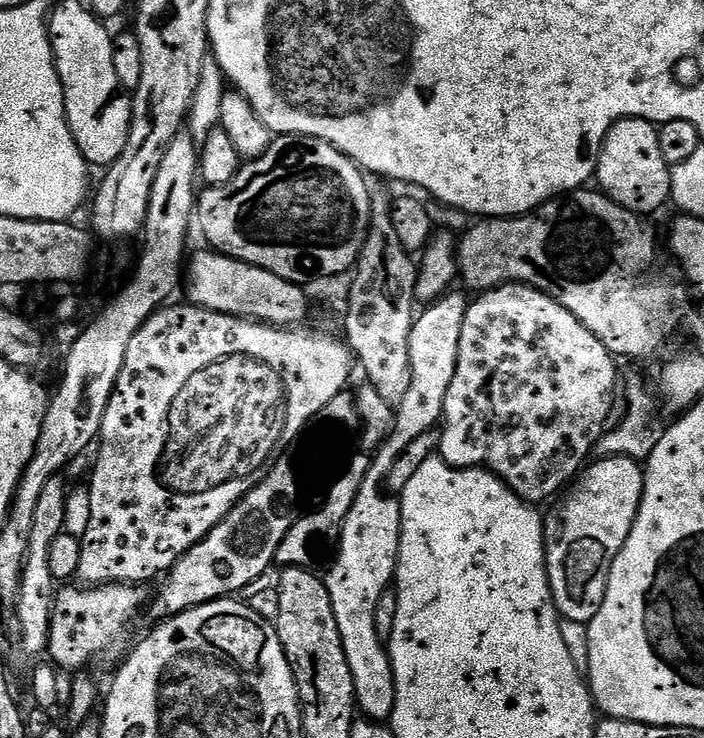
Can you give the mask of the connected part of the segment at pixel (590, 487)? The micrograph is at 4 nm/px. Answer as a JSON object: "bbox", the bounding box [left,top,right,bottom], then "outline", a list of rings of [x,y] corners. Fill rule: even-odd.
{"bbox":[544,456,644,625],"outline":[[[604,456],[597,464],[589,463],[581,471],[578,479],[571,485],[571,492],[572,496],[565,495],[565,500],[552,513],[547,513],[544,521],[544,553],[552,597],[561,617],[588,625],[594,614],[602,610],[612,563],[624,549],[644,497],[644,469],[641,461],[634,460],[631,456]]]}

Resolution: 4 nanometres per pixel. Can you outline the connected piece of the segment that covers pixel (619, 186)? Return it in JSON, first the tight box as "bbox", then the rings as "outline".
{"bbox":[594,118,672,212],"outline":[[[627,118],[612,125],[600,148],[594,180],[609,200],[631,212],[656,212],[664,203],[667,205],[672,195],[672,169],[658,147],[657,125]]]}

